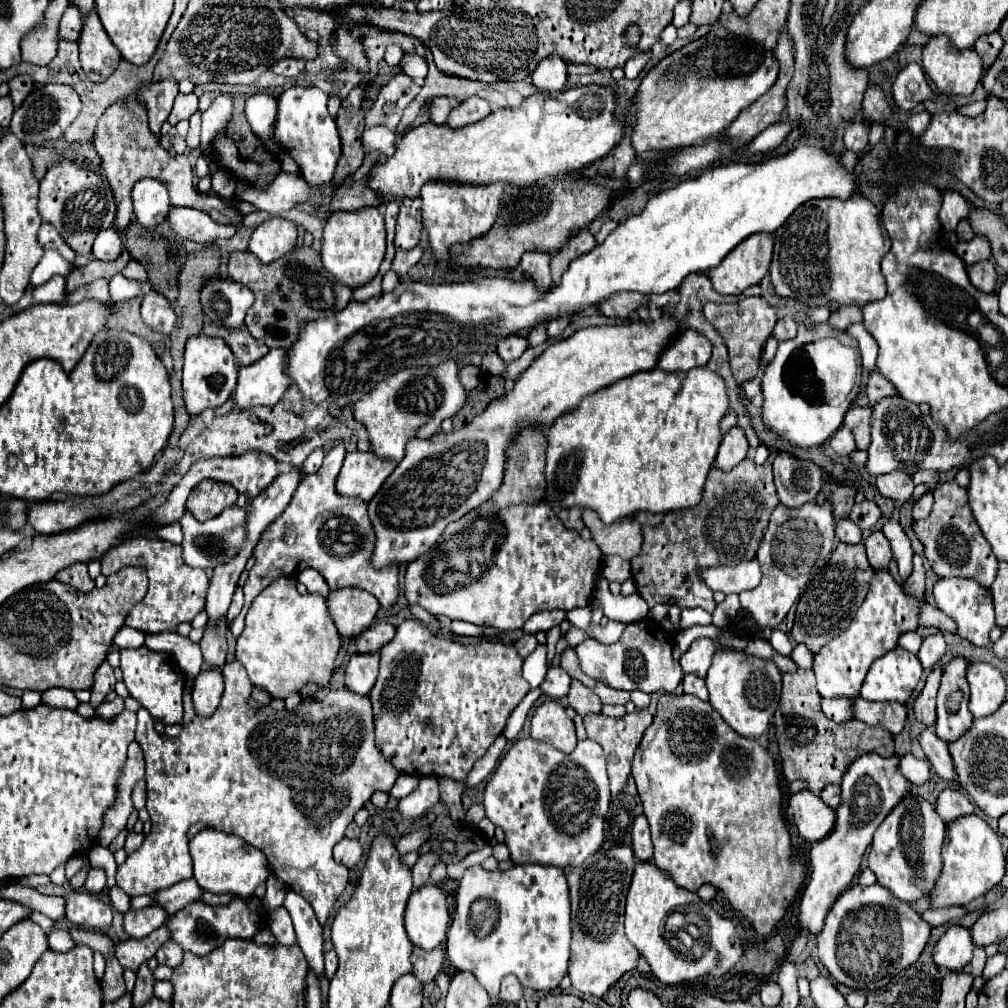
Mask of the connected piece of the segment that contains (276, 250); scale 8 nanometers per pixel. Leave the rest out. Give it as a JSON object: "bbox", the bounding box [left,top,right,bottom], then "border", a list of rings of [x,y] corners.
{"bbox":[249,218,297,264],"border":[[[271,218],[263,222],[251,236],[249,250],[263,262],[271,264],[297,244],[297,226],[287,218]]]}

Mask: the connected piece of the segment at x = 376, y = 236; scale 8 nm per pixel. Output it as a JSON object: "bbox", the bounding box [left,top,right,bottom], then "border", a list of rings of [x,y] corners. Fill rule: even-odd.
{"bbox":[321,208,385,288],"border":[[[361,208],[353,212],[333,212],[323,230],[321,258],[335,282],[351,288],[367,284],[377,272],[385,256],[385,222],[379,208]]]}

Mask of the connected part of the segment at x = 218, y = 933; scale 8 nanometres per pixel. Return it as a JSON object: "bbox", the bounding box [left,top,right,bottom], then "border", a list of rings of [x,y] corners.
{"bbox":[167,898,263,956],"border":[[[233,898],[233,902],[227,906],[207,906],[203,902],[193,902],[185,906],[181,912],[177,912],[175,916],[171,916],[167,924],[171,928],[171,940],[175,940],[185,952],[205,956],[211,950],[219,948],[229,938],[253,940],[253,936],[263,926],[263,918],[255,914],[243,898]]]}

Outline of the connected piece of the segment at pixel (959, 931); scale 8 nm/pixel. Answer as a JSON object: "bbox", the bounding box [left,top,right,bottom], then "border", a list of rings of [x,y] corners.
{"bbox":[935,926,975,970],"border":[[[949,926],[935,946],[935,964],[947,970],[963,970],[971,960],[975,944],[971,942],[971,930],[965,926]]]}

